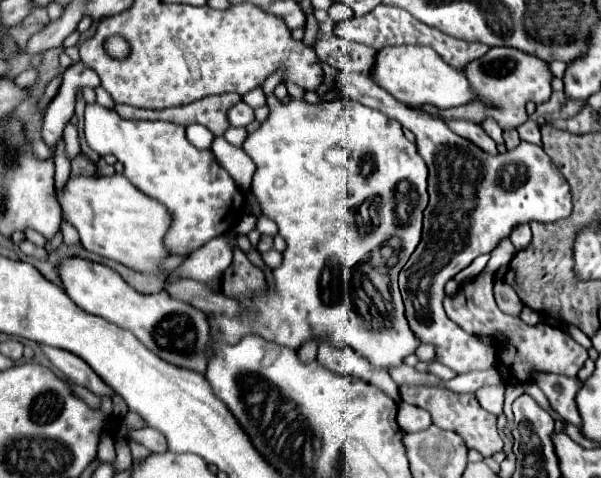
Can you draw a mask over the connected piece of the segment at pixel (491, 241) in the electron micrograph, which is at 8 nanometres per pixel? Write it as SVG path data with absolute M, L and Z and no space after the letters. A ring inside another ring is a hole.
M342 72L338 76L338 90L342 90L342 94L350 100L388 114L388 118L398 120L402 126L414 132L420 156L426 160L430 170L430 204L424 210L422 240L406 266L400 270L398 282L406 306L406 318L422 342L432 342L436 346L438 362L450 366L458 374L482 370L482 342L460 330L460 326L446 316L442 306L444 284L462 268L472 264L474 258L492 252L502 238L510 236L514 226L532 220L556 222L566 218L568 212L572 212L570 186L566 178L540 146L520 142L518 148L508 150L506 154L486 154L472 142L454 134L442 120L406 108L386 90L380 90L380 86L376 86L376 82L364 74ZM442 170L462 170L460 182L452 186L442 178Z

